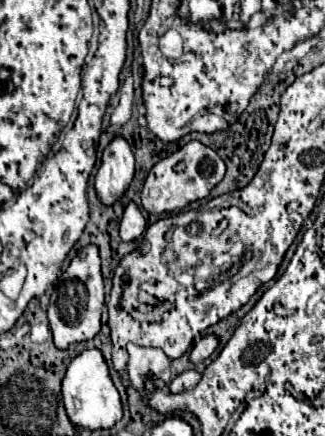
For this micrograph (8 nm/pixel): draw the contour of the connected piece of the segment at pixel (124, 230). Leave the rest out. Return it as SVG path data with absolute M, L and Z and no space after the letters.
M129 202L123 210L123 216L121 216L121 222L119 222L119 234L123 240L137 240L143 236L145 232L145 218L143 214L139 212L137 204L135 202Z

